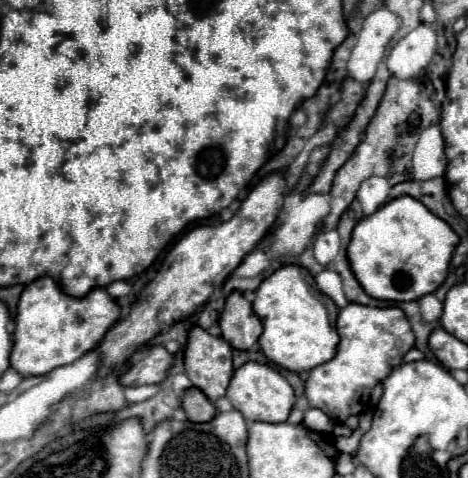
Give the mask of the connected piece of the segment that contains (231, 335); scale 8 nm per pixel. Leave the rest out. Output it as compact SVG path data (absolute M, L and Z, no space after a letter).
M234 290L226 298L226 306L220 316L220 330L222 338L238 350L252 348L262 334L262 320L254 314L252 304L244 298L242 292Z

